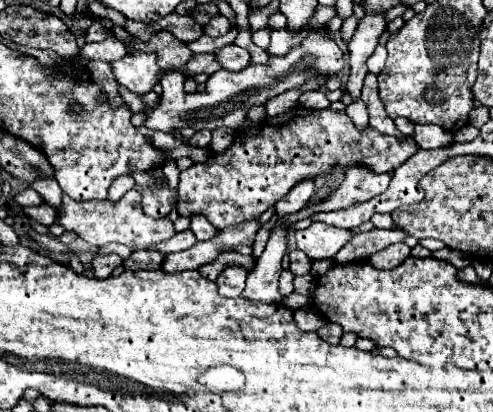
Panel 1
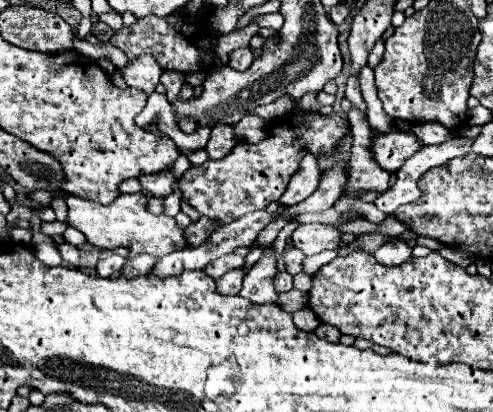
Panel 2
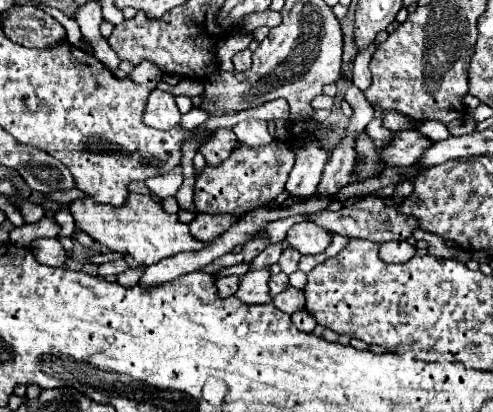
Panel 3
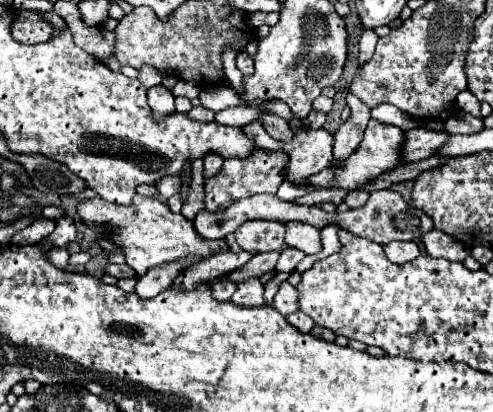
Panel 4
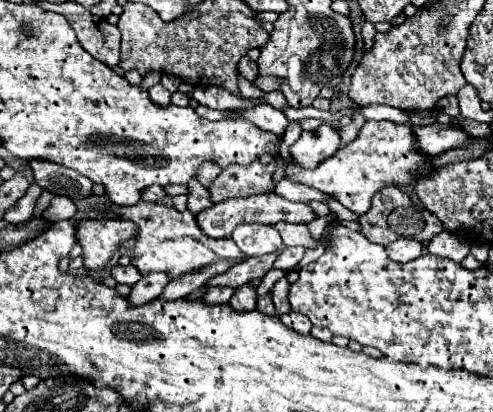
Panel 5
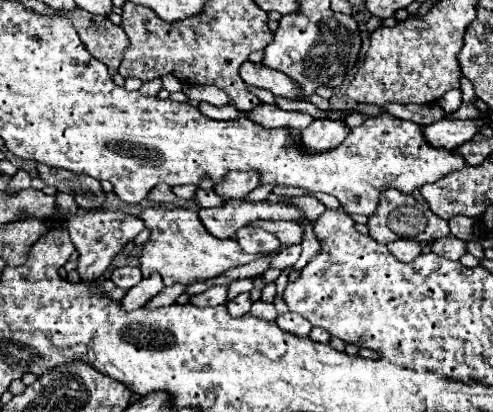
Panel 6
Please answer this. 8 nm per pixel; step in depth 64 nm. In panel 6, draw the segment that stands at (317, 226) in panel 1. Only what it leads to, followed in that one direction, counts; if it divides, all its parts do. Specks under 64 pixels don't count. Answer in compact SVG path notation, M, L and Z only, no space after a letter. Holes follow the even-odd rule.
M256 220L256 224L250 224L252 228L262 228L270 234L274 234L282 246L300 244L302 240L302 228L298 222L288 220Z

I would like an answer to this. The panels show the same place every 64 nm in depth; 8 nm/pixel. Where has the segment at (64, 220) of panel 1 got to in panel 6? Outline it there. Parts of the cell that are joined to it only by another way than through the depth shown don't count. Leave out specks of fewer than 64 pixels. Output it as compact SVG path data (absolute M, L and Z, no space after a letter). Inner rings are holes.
M148 208L140 214L146 228L152 230L148 242L144 244L144 250L140 254L140 270L146 276L152 272L158 272L166 286L174 284L196 284L196 282L208 282L218 278L230 268L242 266L244 262L258 260L258 258L276 258L276 252L270 254L246 254L240 244L232 238L220 240L216 236L210 236L210 232L204 228L198 212L186 210L186 208L174 208L174 210L162 210L162 208Z

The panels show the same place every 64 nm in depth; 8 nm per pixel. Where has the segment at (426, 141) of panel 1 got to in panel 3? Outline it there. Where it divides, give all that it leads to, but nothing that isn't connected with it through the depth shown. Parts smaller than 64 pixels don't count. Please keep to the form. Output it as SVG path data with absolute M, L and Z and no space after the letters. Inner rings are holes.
M426 120L426 122L422 122L422 124L418 126L418 130L420 130L424 136L428 136L432 142L440 142L440 140L444 140L444 138L450 136L448 130L446 130L446 126L440 124L440 122L436 122L436 120Z

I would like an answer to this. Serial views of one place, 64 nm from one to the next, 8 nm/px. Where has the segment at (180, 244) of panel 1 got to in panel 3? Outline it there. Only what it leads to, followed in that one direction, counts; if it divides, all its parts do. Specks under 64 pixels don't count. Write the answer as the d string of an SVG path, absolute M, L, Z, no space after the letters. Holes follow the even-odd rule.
M198 212L196 218L190 222L190 232L192 232L192 236L196 236L196 240L212 242L216 236L222 236L240 218L244 218L244 214L240 214L240 216L212 216L212 214Z

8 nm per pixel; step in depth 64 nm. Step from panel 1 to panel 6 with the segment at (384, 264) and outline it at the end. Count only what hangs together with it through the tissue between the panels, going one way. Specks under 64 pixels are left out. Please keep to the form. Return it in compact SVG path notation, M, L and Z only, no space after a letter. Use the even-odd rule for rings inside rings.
M396 240L388 244L388 250L392 256L396 256L400 262L412 262L416 256L420 256L420 242L416 240Z

